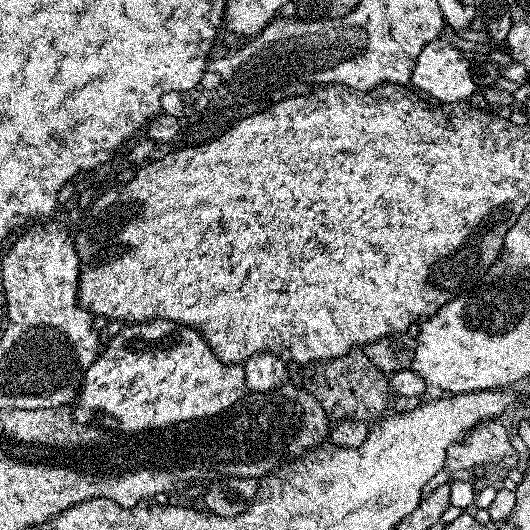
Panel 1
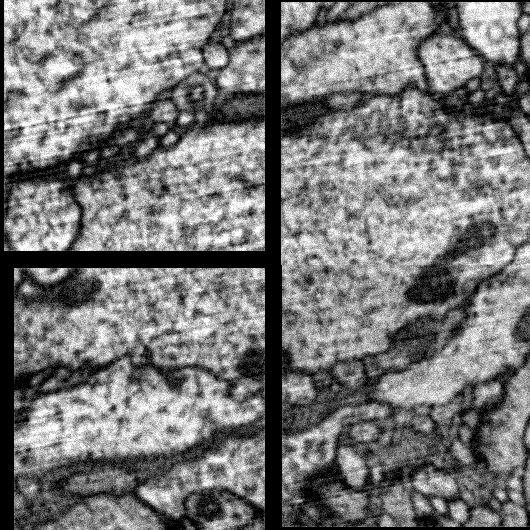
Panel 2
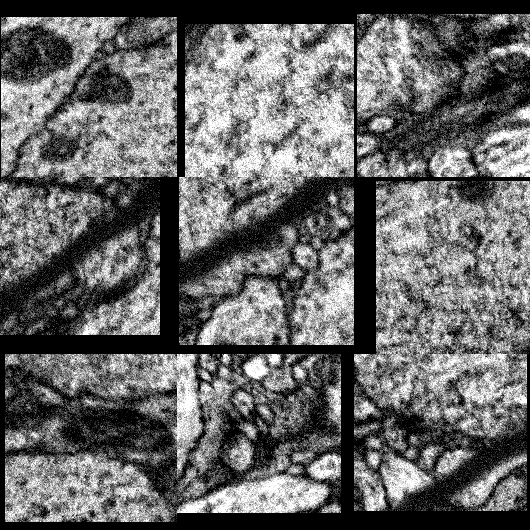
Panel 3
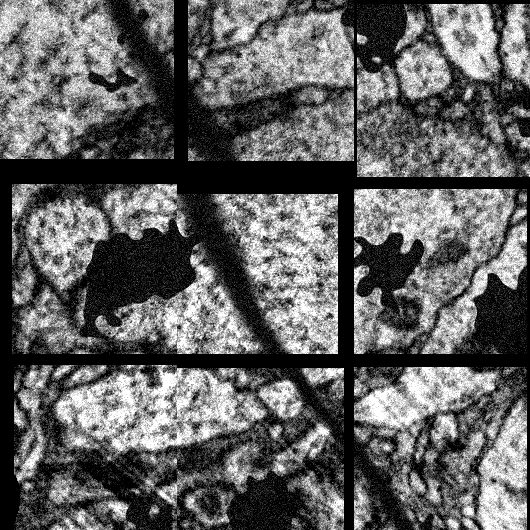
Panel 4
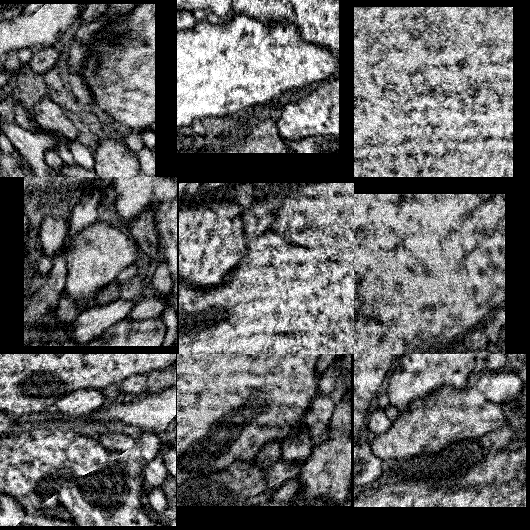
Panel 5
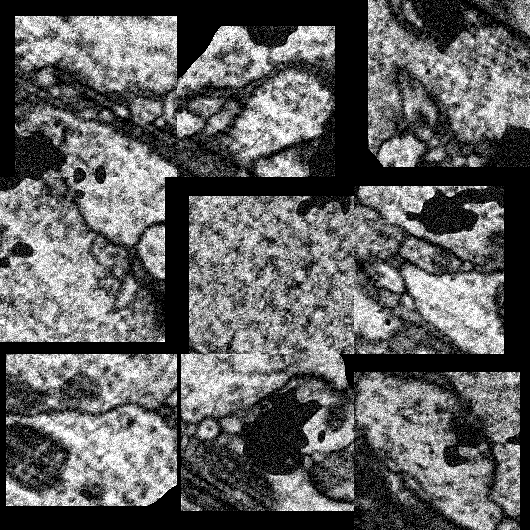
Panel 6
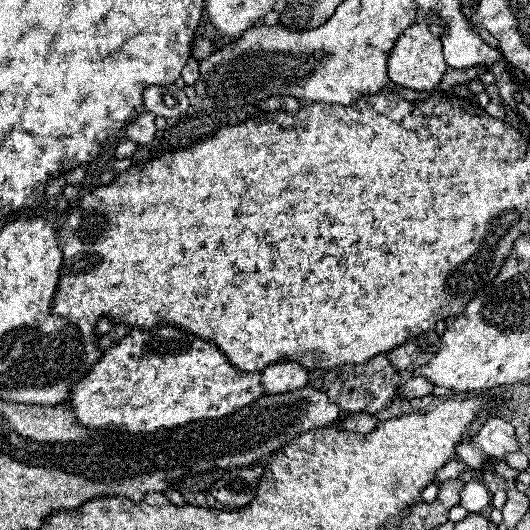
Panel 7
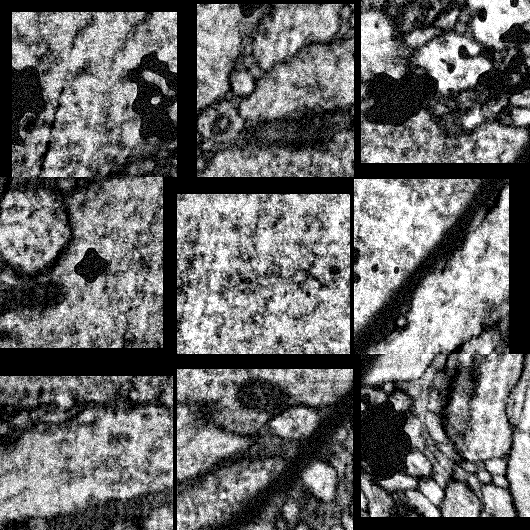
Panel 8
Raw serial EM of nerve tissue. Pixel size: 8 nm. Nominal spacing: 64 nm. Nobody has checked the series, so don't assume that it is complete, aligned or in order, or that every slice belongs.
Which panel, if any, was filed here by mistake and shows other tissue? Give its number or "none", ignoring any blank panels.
none

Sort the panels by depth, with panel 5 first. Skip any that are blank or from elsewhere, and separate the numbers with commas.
5, 8, 2, 4, 3, 6, 7, 1

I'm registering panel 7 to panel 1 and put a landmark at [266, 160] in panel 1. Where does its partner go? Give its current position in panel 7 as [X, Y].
[245, 176]

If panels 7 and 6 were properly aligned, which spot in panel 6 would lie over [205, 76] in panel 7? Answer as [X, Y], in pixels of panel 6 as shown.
[214, 442]

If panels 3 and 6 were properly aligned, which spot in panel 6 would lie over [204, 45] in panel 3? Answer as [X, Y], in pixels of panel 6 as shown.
[126, 86]

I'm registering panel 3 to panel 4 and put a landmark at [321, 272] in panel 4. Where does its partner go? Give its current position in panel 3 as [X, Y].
[384, 310]

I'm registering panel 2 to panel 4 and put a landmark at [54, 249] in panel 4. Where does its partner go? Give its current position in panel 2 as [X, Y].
[30, 237]

